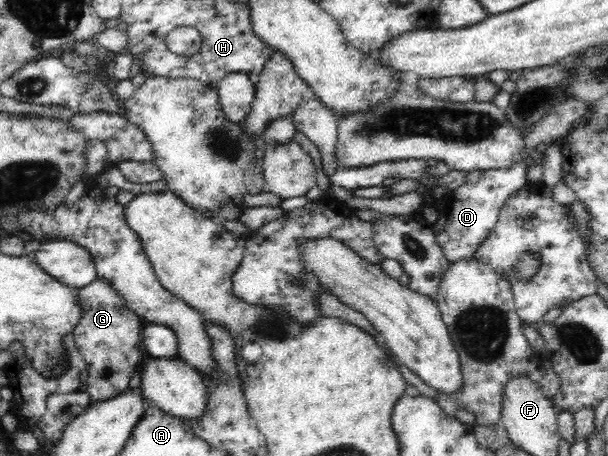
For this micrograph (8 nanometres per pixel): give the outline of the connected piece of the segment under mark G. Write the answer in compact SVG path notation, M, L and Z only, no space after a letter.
M99 278L77 290L76 302L81 308L81 320L74 326L72 334L86 362L86 389L91 394L91 402L104 401L127 390L131 376L147 358L142 344L143 324L138 314L125 304L124 298Z

